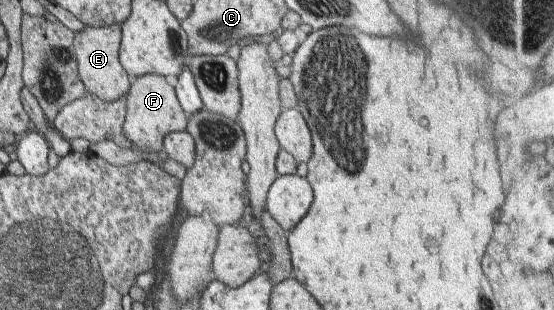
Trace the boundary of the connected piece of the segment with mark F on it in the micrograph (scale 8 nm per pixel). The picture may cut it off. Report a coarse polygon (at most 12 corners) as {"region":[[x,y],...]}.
{"region":[[172,80],[130,84],[123,135],[159,152],[188,117]]}

